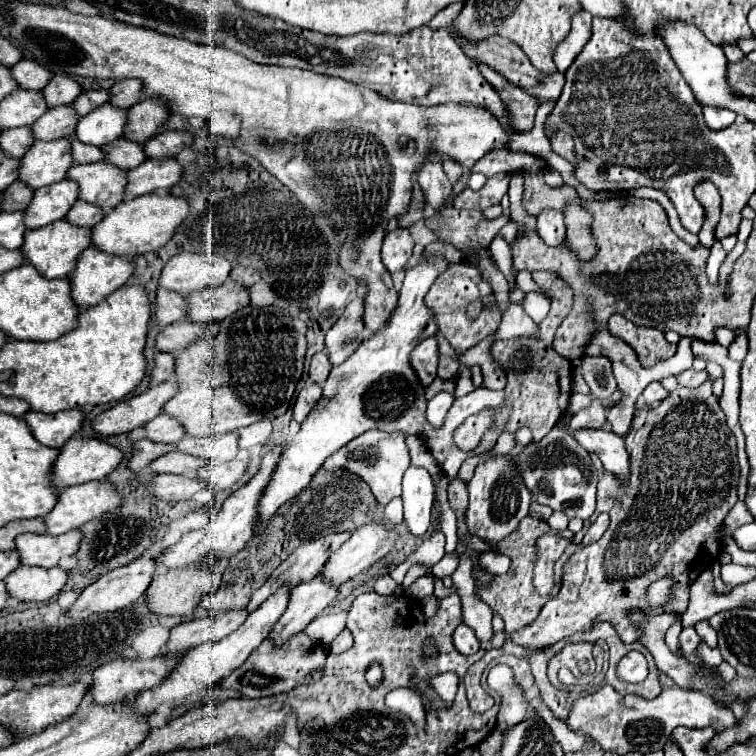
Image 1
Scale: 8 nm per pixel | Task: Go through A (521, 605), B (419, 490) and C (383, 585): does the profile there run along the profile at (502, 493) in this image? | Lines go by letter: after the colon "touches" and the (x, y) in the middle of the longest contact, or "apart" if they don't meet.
A: touches (510, 534)
B: apart
C: apart

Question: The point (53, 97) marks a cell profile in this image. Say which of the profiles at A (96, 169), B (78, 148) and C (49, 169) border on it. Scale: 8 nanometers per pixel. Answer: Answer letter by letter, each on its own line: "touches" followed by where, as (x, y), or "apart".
A: apart
B: apart
C: apart

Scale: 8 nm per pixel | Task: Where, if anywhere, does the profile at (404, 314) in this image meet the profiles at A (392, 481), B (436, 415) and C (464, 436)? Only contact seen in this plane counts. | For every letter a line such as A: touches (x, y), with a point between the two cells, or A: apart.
A: touches (361, 434)
B: touches (443, 418)
C: touches (483, 436)

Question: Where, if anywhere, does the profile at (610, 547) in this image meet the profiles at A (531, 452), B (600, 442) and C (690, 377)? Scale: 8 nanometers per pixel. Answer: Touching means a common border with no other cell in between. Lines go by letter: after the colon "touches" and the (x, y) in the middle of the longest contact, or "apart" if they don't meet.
A: touches (595, 492)
B: touches (629, 468)
C: touches (695, 386)

